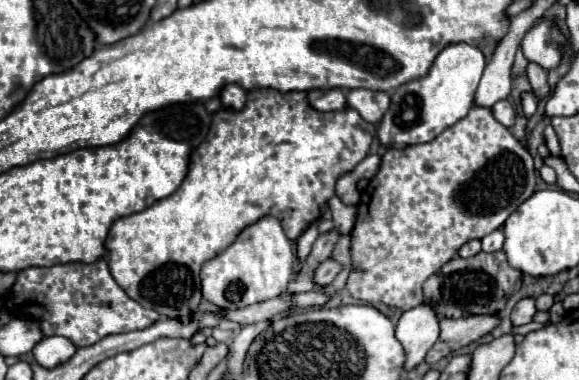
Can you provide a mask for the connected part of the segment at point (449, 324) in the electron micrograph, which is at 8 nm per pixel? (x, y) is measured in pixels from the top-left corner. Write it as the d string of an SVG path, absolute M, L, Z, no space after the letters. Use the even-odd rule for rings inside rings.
M468 316L460 320L440 318L440 340L428 350L426 362L434 364L450 352L468 346L498 326L498 316Z

